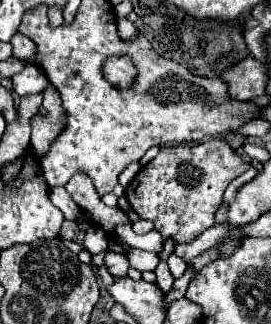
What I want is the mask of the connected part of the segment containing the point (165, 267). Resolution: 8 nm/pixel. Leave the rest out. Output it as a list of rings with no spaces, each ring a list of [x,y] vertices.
[[[159,260],[159,266],[157,266],[157,286],[165,294],[169,294],[173,290],[173,282],[175,282],[175,278],[173,278],[173,274],[169,270],[169,264],[165,260]]]

